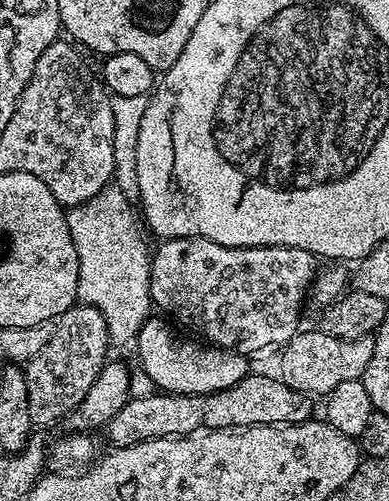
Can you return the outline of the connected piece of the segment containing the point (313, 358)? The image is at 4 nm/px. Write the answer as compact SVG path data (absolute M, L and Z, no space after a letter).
M298 331L280 353L282 354L281 380L303 395L311 395L310 393L325 395L340 387L340 383L359 380L372 360L373 336L346 339L337 337L335 333L329 331L317 332Z

